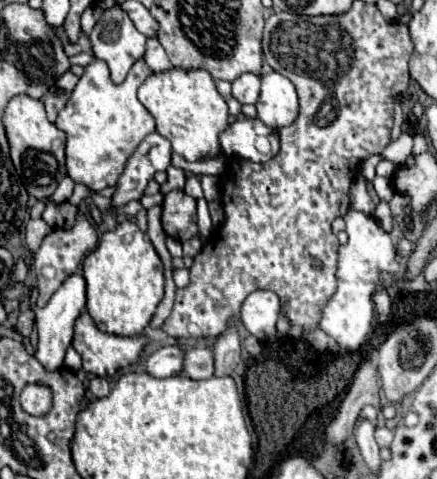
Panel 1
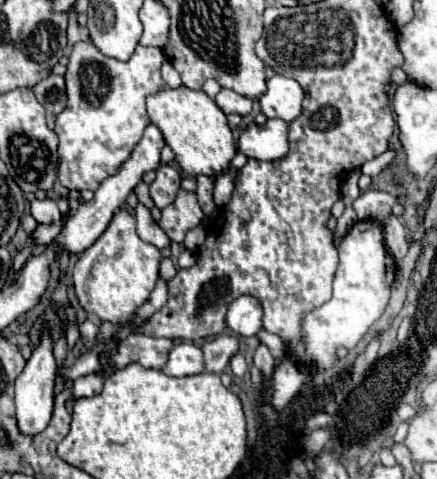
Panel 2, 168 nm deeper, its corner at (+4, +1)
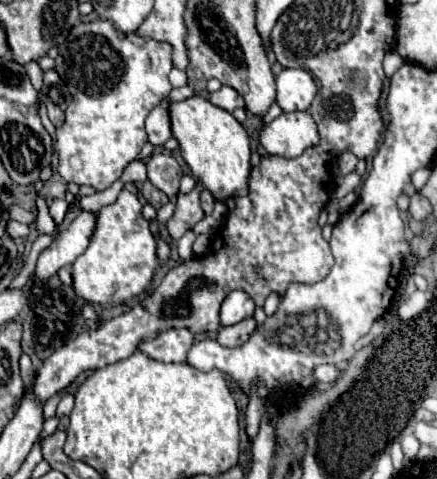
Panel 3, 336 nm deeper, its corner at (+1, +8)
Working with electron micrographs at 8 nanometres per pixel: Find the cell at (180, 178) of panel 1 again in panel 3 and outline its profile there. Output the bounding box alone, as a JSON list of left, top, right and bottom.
[147,152,181,198]

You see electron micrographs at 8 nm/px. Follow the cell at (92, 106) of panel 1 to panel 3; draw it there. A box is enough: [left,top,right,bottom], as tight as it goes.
[55,20,173,190]

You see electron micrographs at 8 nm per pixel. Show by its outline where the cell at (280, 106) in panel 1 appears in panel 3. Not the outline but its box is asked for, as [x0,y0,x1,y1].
[275,68,317,112]

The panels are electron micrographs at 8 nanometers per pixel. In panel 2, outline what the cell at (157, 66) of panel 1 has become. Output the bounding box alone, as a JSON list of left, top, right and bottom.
[162,63,182,89]

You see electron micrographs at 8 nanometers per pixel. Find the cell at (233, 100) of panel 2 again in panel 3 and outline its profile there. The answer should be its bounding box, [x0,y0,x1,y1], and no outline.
[209,86,245,112]

